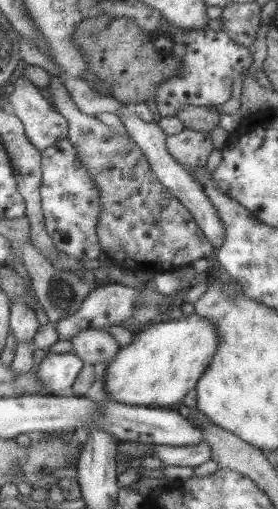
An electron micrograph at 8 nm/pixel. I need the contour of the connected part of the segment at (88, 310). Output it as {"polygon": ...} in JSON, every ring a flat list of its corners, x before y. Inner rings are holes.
{"polygon":[[114,282,94,286,90,290,90,293,82,300,80,307,77,309,77,313,68,315,68,317,54,322,57,340,68,340,82,330,92,328,99,330,107,329,118,323,118,321,122,321,122,319,129,319,138,304,141,303,139,303,139,297,137,297,137,290,134,288]]}

